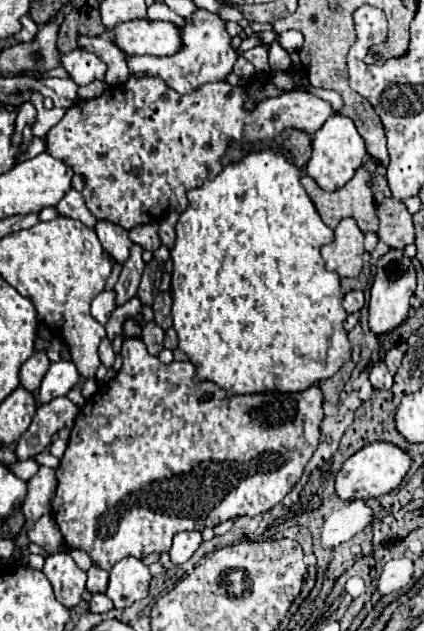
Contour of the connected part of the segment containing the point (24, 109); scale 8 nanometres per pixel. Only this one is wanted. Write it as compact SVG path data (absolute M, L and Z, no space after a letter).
M30 101L24 103L24 105L20 105L20 107L18 107L18 117L16 117L18 133L24 129L26 123L34 123L34 119L36 119L36 109L34 109L34 105L32 105Z

